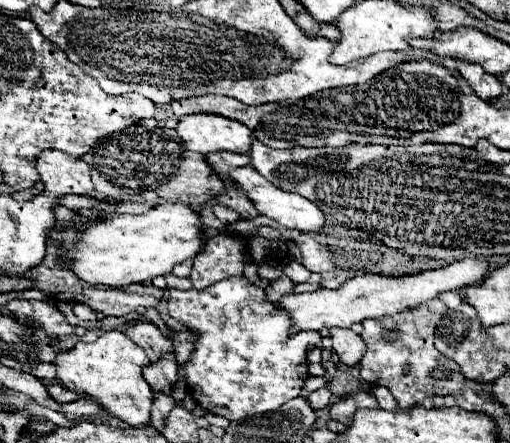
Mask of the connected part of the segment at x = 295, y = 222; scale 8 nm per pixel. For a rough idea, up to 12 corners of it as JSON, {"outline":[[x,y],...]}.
{"outline":[[251,165],[229,177],[261,215],[317,232],[325,217],[297,193],[277,189]]}

